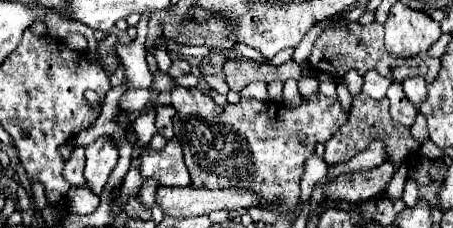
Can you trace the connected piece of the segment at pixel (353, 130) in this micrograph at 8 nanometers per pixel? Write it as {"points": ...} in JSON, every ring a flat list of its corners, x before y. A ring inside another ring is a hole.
{"points":[[365,93,353,95,353,105,351,105,351,113,349,113,349,121,337,129,337,133,329,139,329,143,325,145,325,163,327,165,335,165,335,163,345,163,351,157,355,157,357,153,361,153,363,149,369,147,371,141,381,139,387,145,387,159,393,161,395,167,401,167,403,161,407,161,407,165,413,163,413,159,419,155,421,145,417,141,413,141,411,133,407,127,397,125,397,121,391,119,389,115,389,101,387,99,371,99]]}

